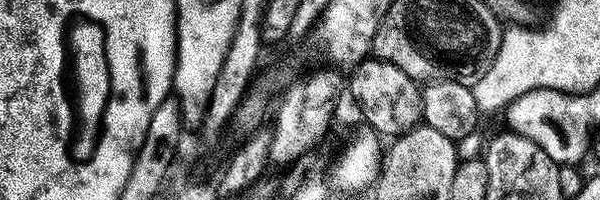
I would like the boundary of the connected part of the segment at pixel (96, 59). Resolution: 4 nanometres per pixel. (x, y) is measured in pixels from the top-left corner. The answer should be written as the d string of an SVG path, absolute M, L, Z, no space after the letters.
M80 21L77 26L72 25L66 31L65 48L69 57L69 74L73 76L73 110L81 122L81 127L76 127L71 144L72 155L79 160L89 159L100 141L104 116L109 105L110 78L109 61L106 55L105 32L100 24L93 21Z

